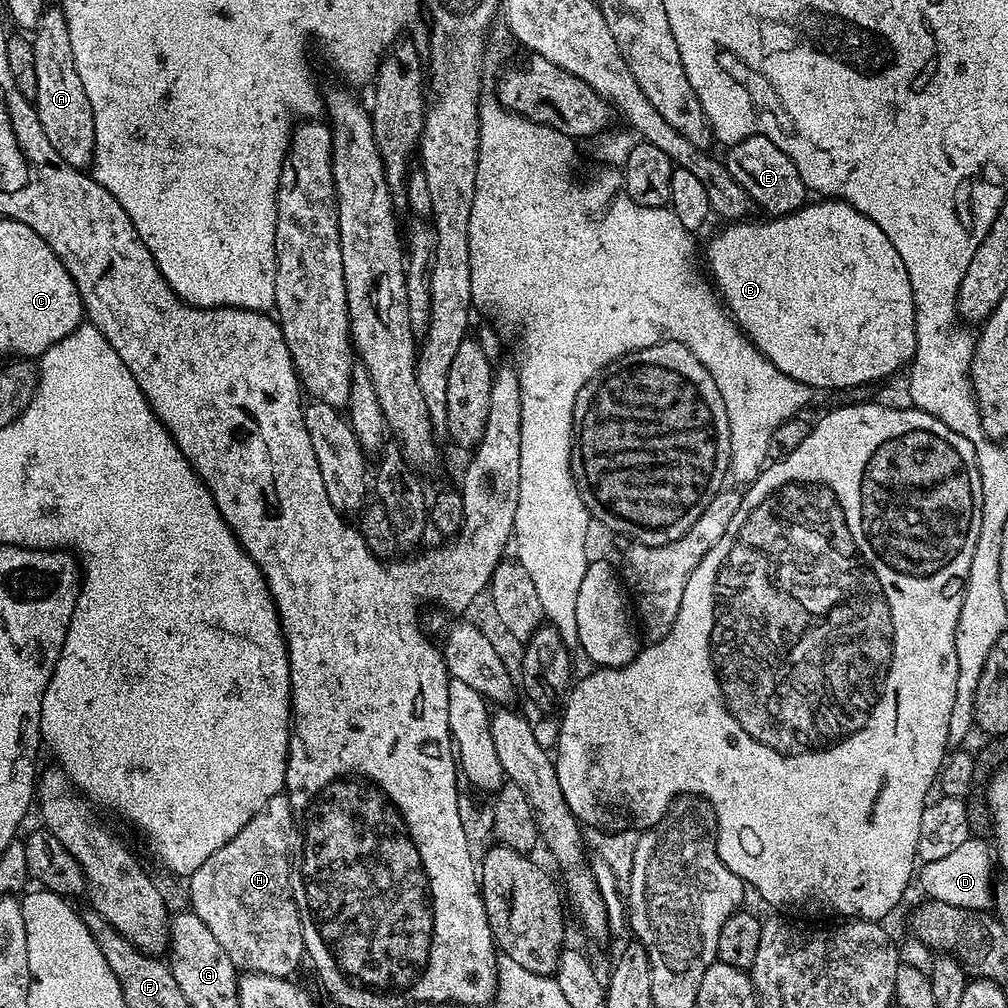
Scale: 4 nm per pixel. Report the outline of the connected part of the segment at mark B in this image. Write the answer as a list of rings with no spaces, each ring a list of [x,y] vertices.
[[[816,198],[816,201],[805,203],[803,208],[794,210],[785,216],[775,218],[764,218],[768,220],[760,221],[757,218],[749,219],[747,222],[732,222],[713,238],[708,244],[708,268],[712,271],[710,276],[711,283],[714,285],[715,291],[722,297],[722,303],[728,310],[729,317],[736,321],[736,325],[740,327],[740,331],[752,341],[752,345],[764,355],[770,362],[774,362],[774,366],[778,366],[778,370],[782,370],[782,374],[786,374],[790,378],[794,378],[803,384],[809,384],[814,390],[820,388],[858,388],[862,384],[872,384],[875,380],[884,380],[887,376],[892,376],[900,367],[911,365],[916,355],[916,307],[914,306],[914,294],[910,286],[910,278],[906,274],[906,266],[902,262],[902,257],[899,256],[898,250],[894,250],[894,246],[890,243],[890,238],[886,238],[886,234],[882,234],[882,230],[874,221],[866,214],[862,214],[858,210],[854,210],[852,204],[846,203],[845,200],[835,198]]]

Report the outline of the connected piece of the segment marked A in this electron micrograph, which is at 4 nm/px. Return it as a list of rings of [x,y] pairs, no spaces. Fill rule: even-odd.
[[[49,7],[43,12],[30,39],[34,50],[34,66],[38,69],[38,90],[34,101],[38,122],[42,122],[42,130],[46,138],[50,138],[50,146],[54,146],[54,150],[58,150],[58,154],[62,154],[62,158],[70,162],[70,166],[87,169],[94,154],[94,112],[90,110],[90,98],[86,98],[86,86],[82,86],[78,66],[74,66],[74,49],[70,46],[70,30],[66,30],[63,11],[59,7]]]

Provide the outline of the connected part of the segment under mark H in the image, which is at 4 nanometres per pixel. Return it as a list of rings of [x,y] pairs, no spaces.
[[[281,794],[270,798],[270,802],[266,802],[266,806],[262,806],[262,810],[258,810],[258,814],[254,814],[254,818],[250,818],[250,822],[246,822],[246,826],[242,826],[242,830],[238,830],[238,834],[234,834],[234,838],[230,838],[230,842],[226,842],[226,846],[222,846],[222,850],[214,850],[214,854],[210,854],[210,858],[206,858],[206,862],[202,862],[202,866],[198,866],[198,870],[194,870],[194,874],[187,877],[186,880],[188,896],[192,899],[191,911],[196,912],[198,918],[202,918],[202,922],[206,922],[206,926],[210,926],[210,934],[214,934],[214,938],[218,938],[222,950],[226,950],[226,954],[230,954],[237,969],[244,972],[266,974],[283,980],[295,977],[294,974],[299,970],[300,963],[305,963],[306,960],[302,926],[300,925],[301,912],[296,908],[294,892],[290,884],[288,888],[288,855],[292,852],[292,828],[294,832],[294,817],[288,805],[287,795]]]

